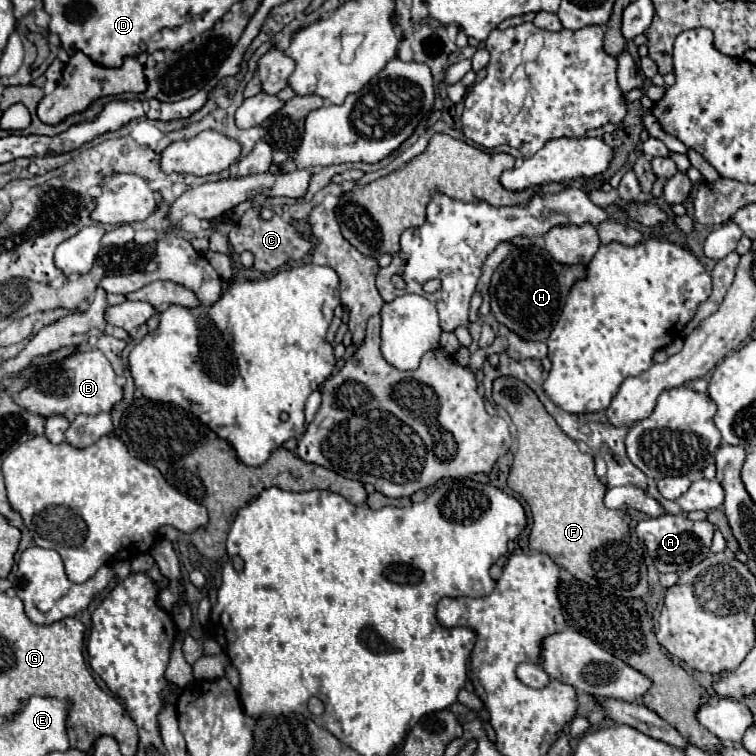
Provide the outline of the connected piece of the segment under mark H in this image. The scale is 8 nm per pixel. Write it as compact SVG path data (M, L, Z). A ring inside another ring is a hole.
M533 242L531 246L515 246L511 254L499 264L491 280L491 310L495 318L517 332L525 340L547 340L551 328L559 320L563 304L567 300L567 292L575 280L585 276L583 264L559 264L541 242Z

